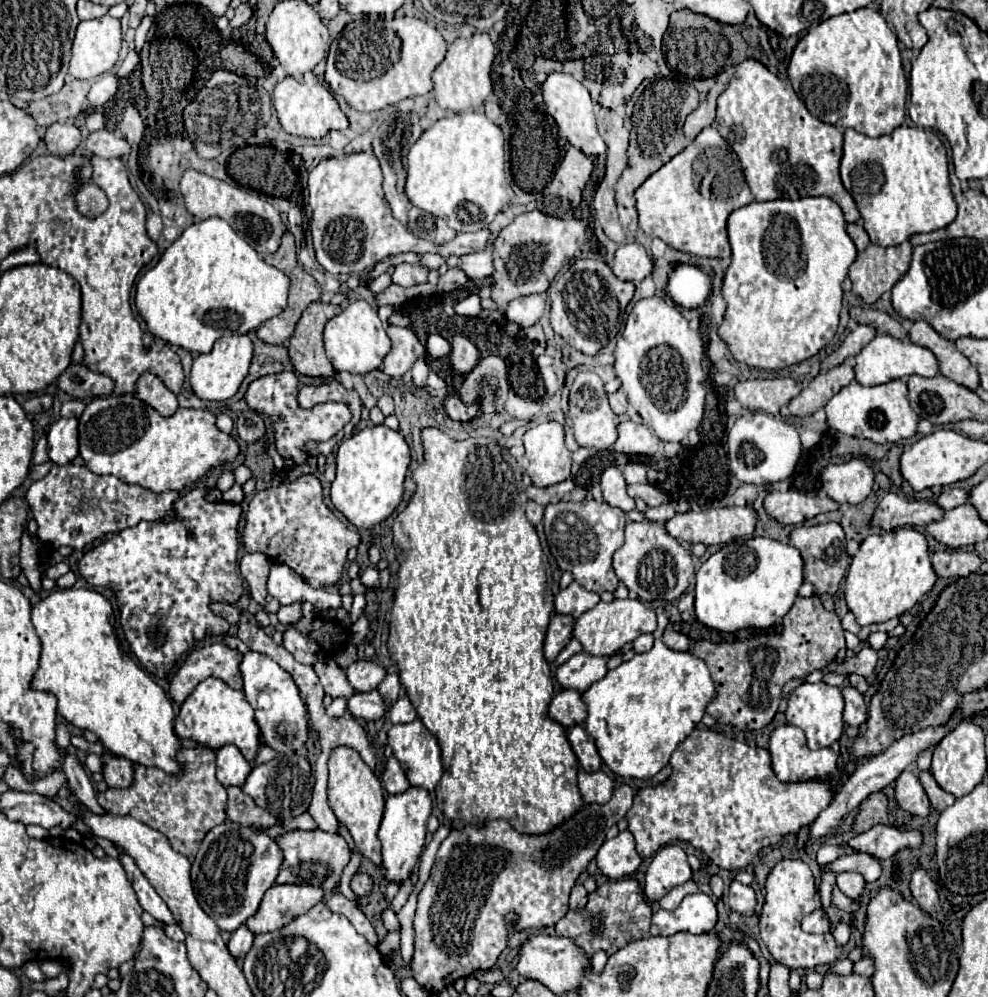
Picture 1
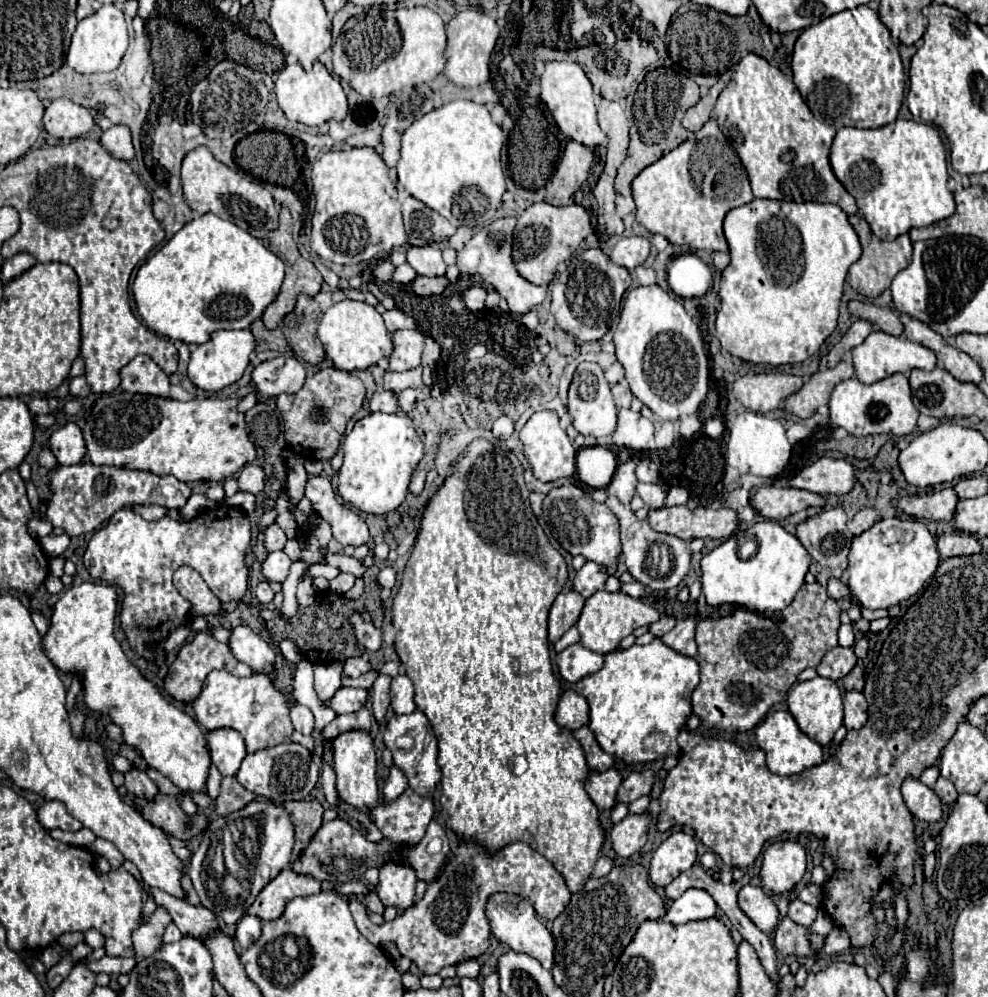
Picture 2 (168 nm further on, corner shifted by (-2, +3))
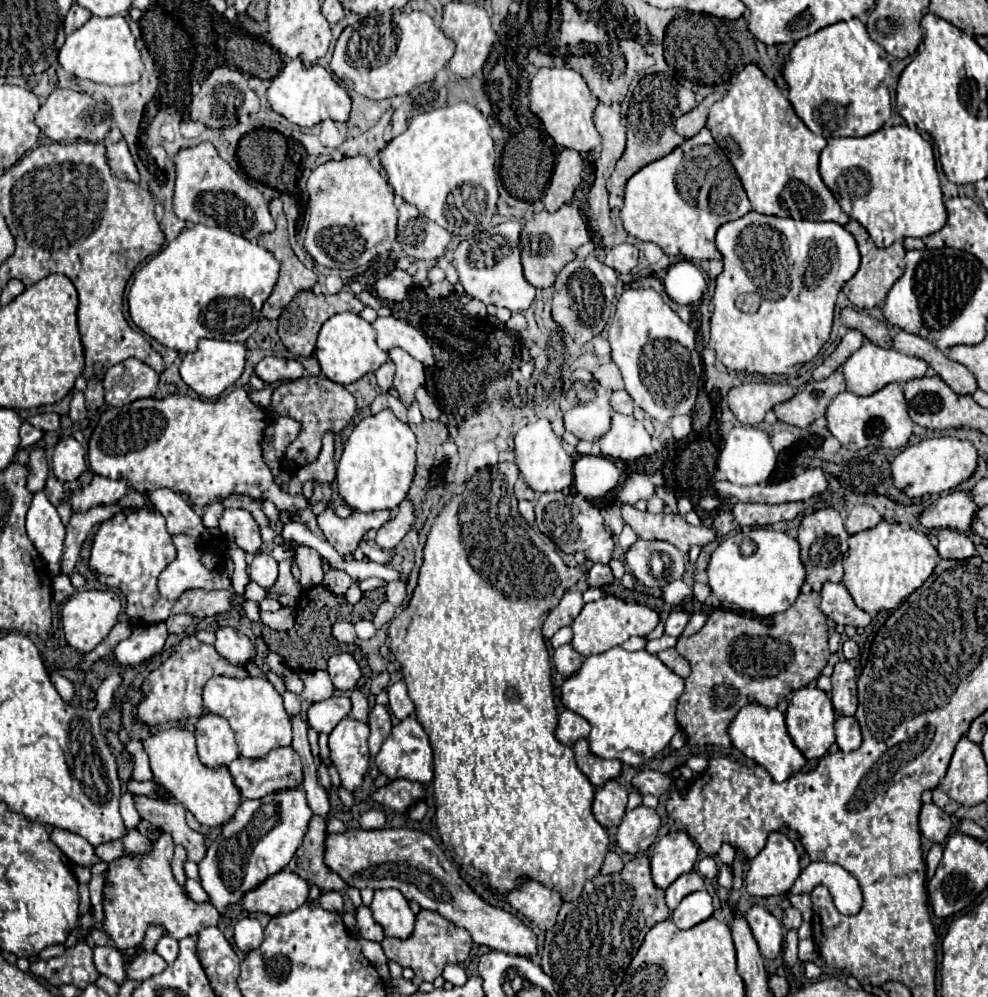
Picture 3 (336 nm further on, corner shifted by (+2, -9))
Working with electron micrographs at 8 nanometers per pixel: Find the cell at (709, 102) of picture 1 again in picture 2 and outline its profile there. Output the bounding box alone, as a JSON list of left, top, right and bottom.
[682,80,726,132]

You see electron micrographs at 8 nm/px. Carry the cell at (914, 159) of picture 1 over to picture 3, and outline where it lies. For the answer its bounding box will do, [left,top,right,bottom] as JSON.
[820,126,946,248]

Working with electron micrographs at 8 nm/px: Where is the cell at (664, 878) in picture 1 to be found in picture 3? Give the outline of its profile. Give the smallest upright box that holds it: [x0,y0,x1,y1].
[652,832,698,888]

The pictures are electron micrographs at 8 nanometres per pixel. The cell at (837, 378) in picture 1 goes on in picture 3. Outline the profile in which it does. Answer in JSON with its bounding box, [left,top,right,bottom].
[774,372,846,428]

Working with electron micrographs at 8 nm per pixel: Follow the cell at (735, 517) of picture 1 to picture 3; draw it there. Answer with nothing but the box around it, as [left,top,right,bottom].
[622,504,716,552]

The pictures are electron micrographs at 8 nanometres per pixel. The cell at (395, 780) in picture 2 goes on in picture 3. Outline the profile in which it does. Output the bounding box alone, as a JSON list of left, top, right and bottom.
[360,810,386,830]

